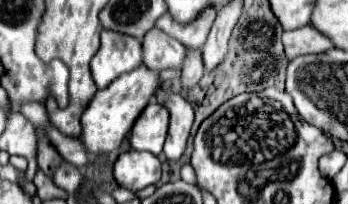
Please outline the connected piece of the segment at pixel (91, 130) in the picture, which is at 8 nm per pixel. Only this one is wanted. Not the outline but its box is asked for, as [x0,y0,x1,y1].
[80,63,160,155]

